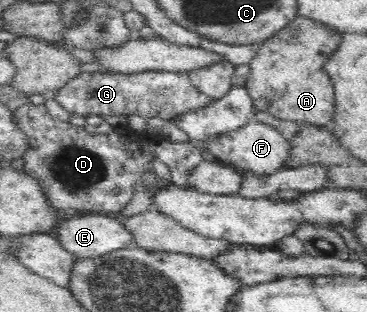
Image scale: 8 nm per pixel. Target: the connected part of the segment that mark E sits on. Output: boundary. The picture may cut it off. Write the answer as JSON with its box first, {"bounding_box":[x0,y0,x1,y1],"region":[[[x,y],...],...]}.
{"bounding_box":[52,213,134,260],"region":[[[101,213],[61,218],[52,233],[58,243],[61,244],[61,247],[69,252],[71,257],[79,260],[96,258],[99,255],[105,255],[115,250],[134,247],[134,240],[123,226],[123,222]]]}

